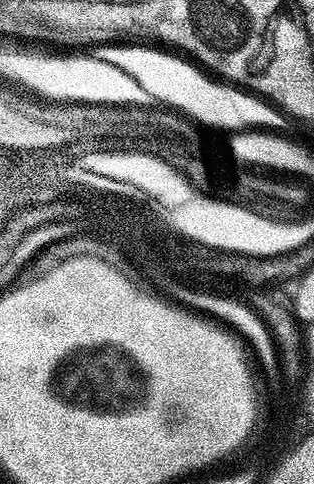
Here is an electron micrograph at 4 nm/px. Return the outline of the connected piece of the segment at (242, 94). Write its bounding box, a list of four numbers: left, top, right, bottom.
[91,45,286,133]

